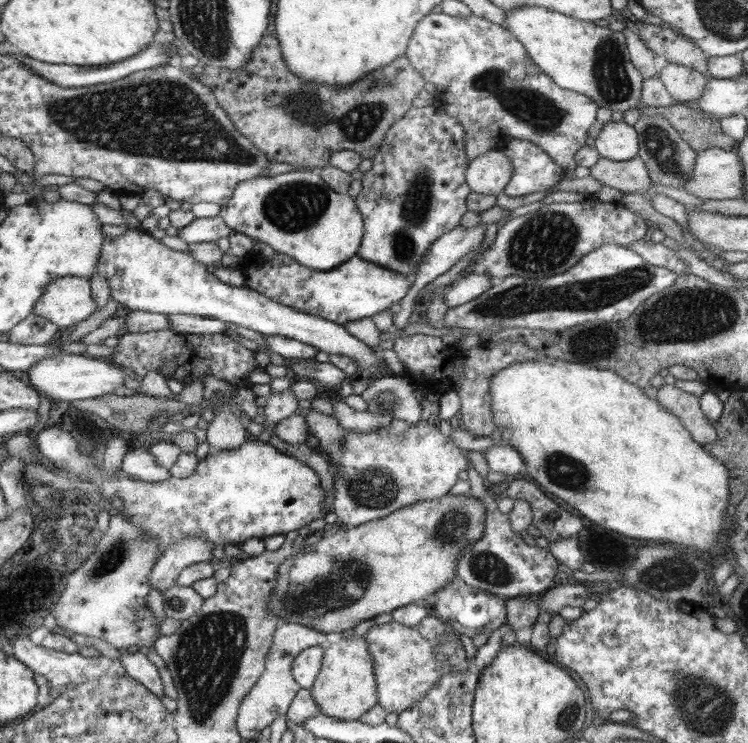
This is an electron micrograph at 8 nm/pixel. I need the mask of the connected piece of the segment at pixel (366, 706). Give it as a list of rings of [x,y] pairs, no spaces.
[[[364,636],[346,637],[323,652],[320,672],[310,689],[320,713],[346,721],[360,721],[366,712],[377,707],[376,675],[369,643]]]

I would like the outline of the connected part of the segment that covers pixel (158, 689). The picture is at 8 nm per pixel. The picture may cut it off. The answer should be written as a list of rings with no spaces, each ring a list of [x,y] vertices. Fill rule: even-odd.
[[[124,652],[119,656],[119,660],[125,665],[129,676],[136,678],[140,684],[144,684],[150,692],[156,693],[158,696],[166,696],[158,669],[146,655],[140,652]]]

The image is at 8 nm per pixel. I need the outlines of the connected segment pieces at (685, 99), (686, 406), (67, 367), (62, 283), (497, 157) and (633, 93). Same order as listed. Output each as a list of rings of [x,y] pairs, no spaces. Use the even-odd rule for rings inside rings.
[[[668,63],[660,67],[659,78],[674,103],[692,104],[703,95],[709,77],[686,65]]]
[[[667,383],[658,392],[655,399],[681,420],[695,441],[705,445],[717,439],[714,422],[701,409],[701,397]]]
[[[60,352],[50,358],[38,360],[34,366],[27,371],[30,384],[42,392],[48,399],[56,398],[62,402],[72,402],[72,400],[84,400],[88,398],[98,398],[105,394],[110,394],[124,385],[124,375],[129,371],[116,366],[105,359],[86,358],[76,354],[66,354]]]
[[[65,276],[56,279],[45,290],[32,313],[59,326],[61,332],[88,319],[98,310],[89,279]]]
[[[498,148],[469,161],[466,179],[469,187],[476,194],[500,195],[509,186],[512,161]]]
[[[522,6],[505,13],[503,27],[524,43],[541,71],[553,77],[562,88],[593,97],[599,106],[616,112],[624,113],[638,104],[642,75],[630,62],[624,33],[538,6]]]

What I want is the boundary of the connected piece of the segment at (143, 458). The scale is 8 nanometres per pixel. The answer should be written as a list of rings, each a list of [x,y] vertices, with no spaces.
[[[147,446],[130,449],[130,452],[127,452],[123,458],[121,468],[130,477],[146,482],[160,482],[172,476],[167,468],[158,464]]]

